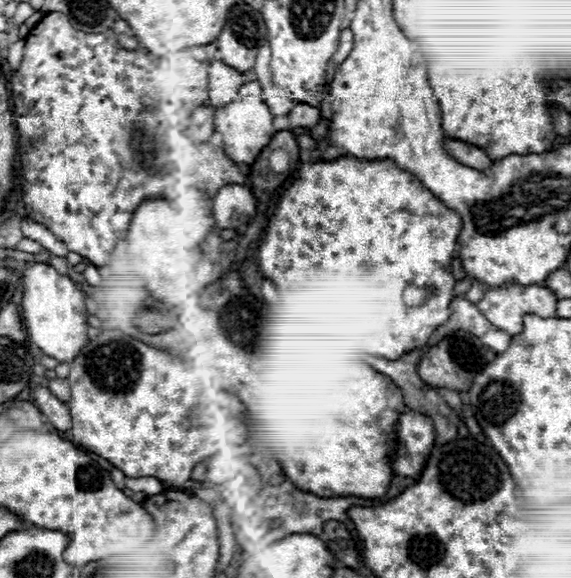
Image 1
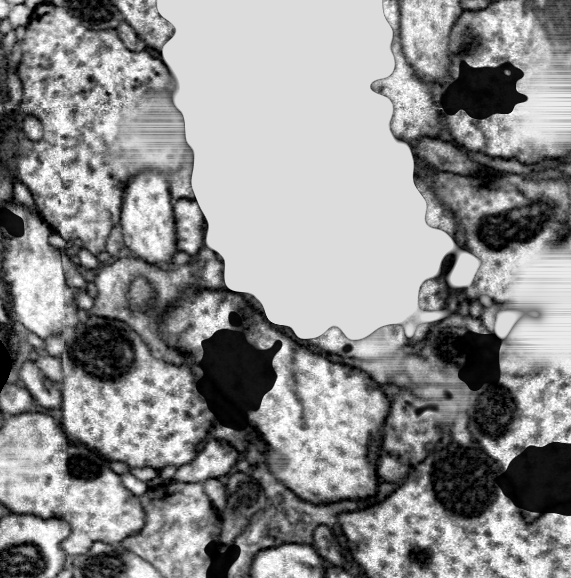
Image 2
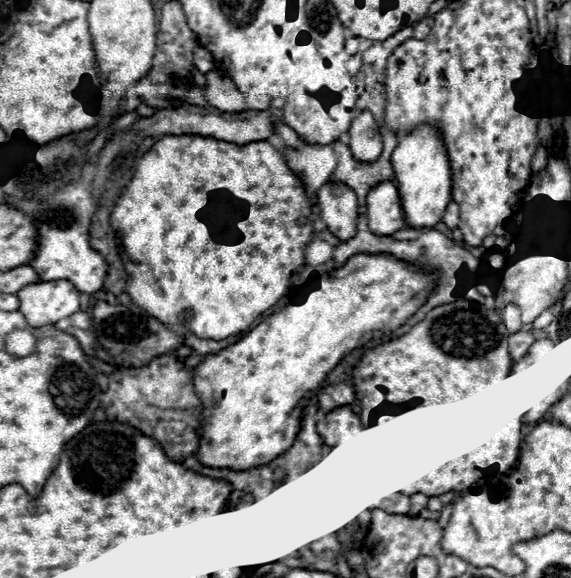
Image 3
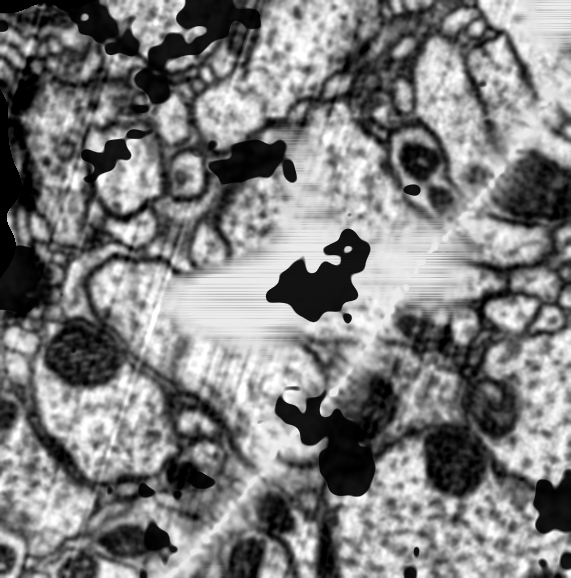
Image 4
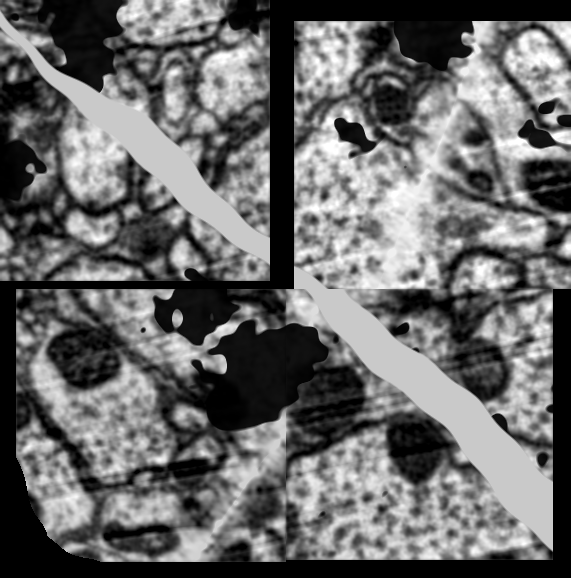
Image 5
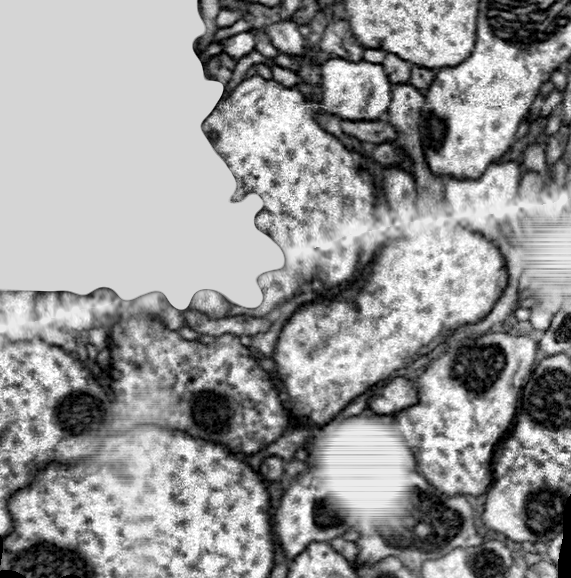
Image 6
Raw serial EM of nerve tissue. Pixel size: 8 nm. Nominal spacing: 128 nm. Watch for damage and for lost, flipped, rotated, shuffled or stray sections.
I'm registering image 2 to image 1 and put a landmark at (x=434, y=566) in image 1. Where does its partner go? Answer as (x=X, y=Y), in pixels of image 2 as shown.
(x=436, y=577)

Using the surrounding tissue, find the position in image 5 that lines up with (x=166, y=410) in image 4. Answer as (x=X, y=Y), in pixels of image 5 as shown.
(x=172, y=409)

